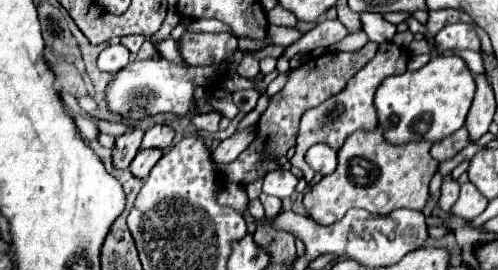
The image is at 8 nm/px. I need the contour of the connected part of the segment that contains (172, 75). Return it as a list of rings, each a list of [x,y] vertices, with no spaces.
[[[158,59],[154,63],[130,63],[126,69],[116,73],[114,81],[106,91],[108,109],[120,113],[124,119],[142,121],[160,115],[160,113],[174,113],[186,115],[192,109],[192,91],[196,85],[204,85],[206,77],[218,79],[218,65],[210,67],[180,67],[166,59]]]

